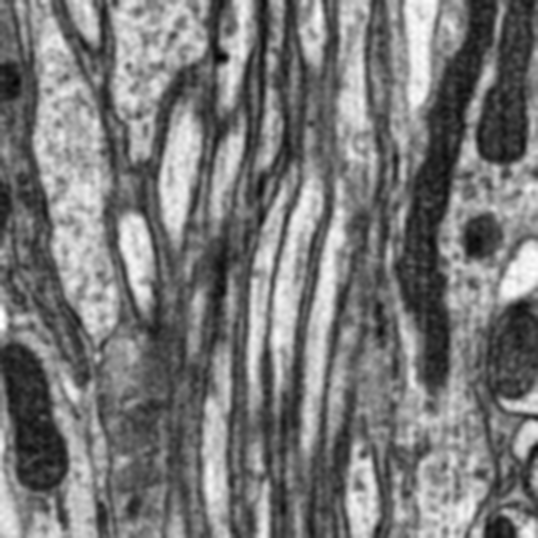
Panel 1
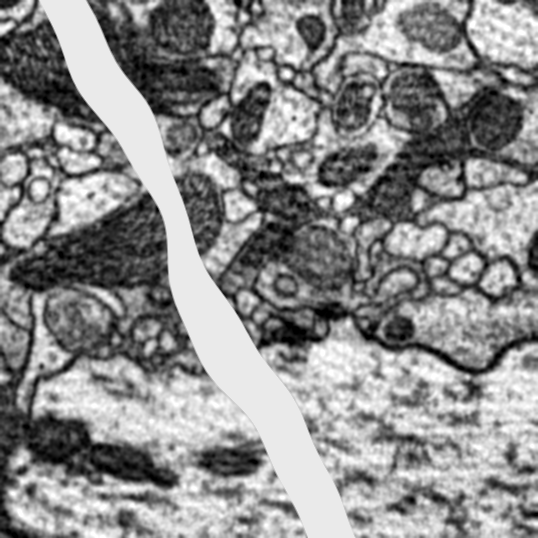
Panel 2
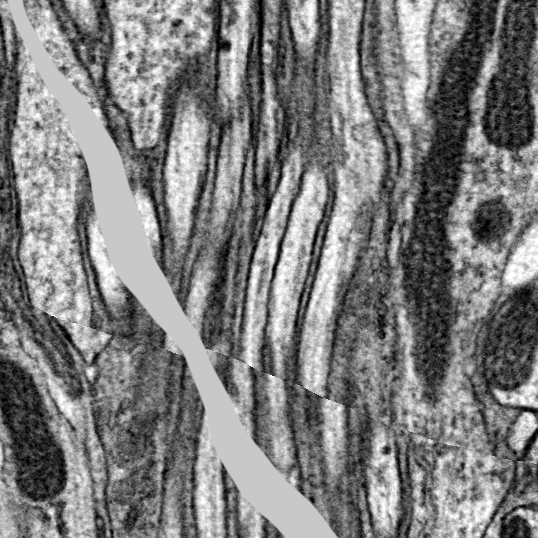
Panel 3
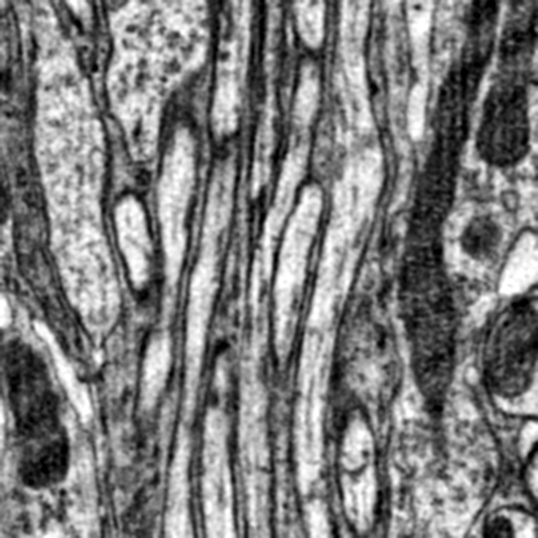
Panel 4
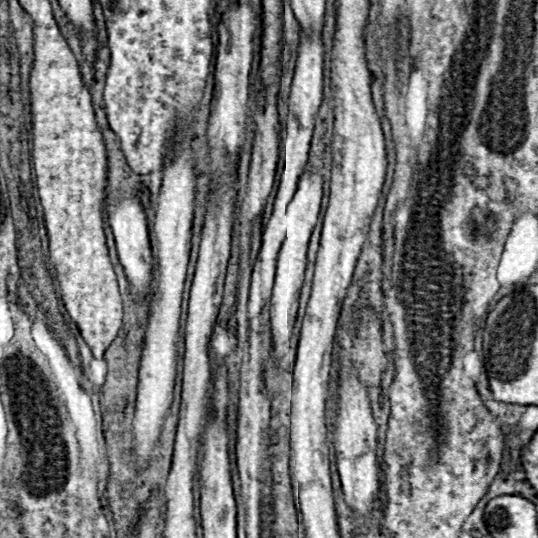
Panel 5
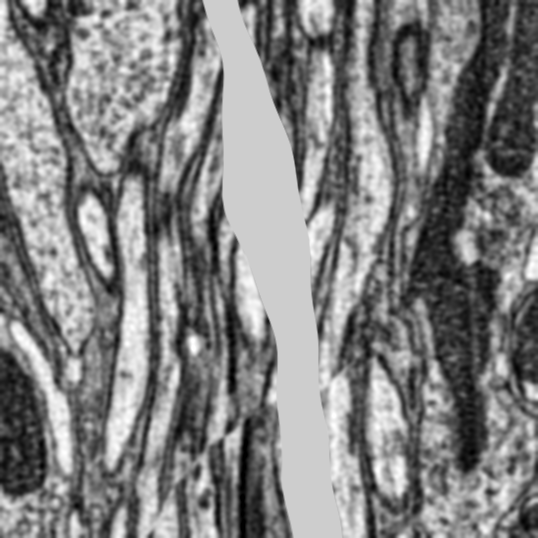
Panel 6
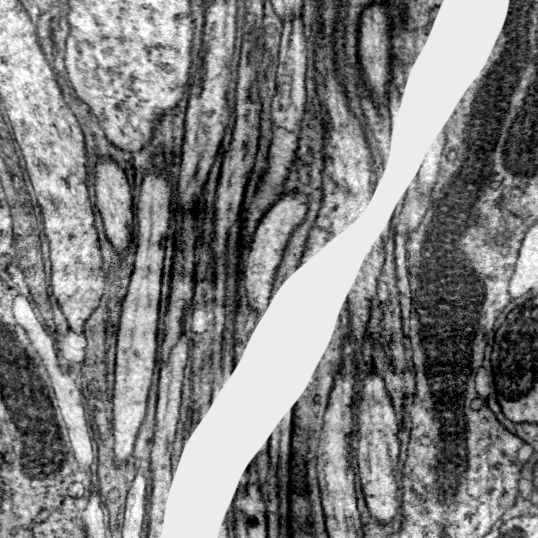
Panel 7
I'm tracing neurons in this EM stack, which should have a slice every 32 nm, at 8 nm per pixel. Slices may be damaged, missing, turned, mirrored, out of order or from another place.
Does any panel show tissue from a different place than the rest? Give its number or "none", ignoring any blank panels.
2

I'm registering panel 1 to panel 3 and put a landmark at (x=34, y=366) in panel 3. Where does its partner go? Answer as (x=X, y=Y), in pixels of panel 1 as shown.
(x=44, y=349)

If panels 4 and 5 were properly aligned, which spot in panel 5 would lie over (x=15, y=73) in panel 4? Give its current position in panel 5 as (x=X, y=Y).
(x=15, y=86)

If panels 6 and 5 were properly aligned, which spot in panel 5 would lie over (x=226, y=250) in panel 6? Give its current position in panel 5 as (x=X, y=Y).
(x=272, y=247)

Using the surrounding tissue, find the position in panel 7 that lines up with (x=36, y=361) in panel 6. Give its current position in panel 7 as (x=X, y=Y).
(x=37, y=340)

